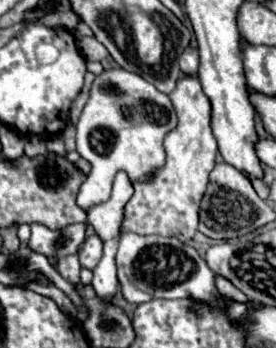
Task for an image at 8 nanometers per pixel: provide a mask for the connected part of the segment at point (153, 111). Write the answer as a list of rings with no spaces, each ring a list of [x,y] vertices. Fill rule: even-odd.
[[[122,67],[98,75],[92,83],[90,99],[76,123],[76,151],[92,165],[86,183],[78,189],[78,205],[88,211],[108,201],[118,171],[126,171],[130,181],[150,183],[152,173],[166,163],[162,141],[176,123],[178,117],[168,95],[140,75],[124,71]]]

